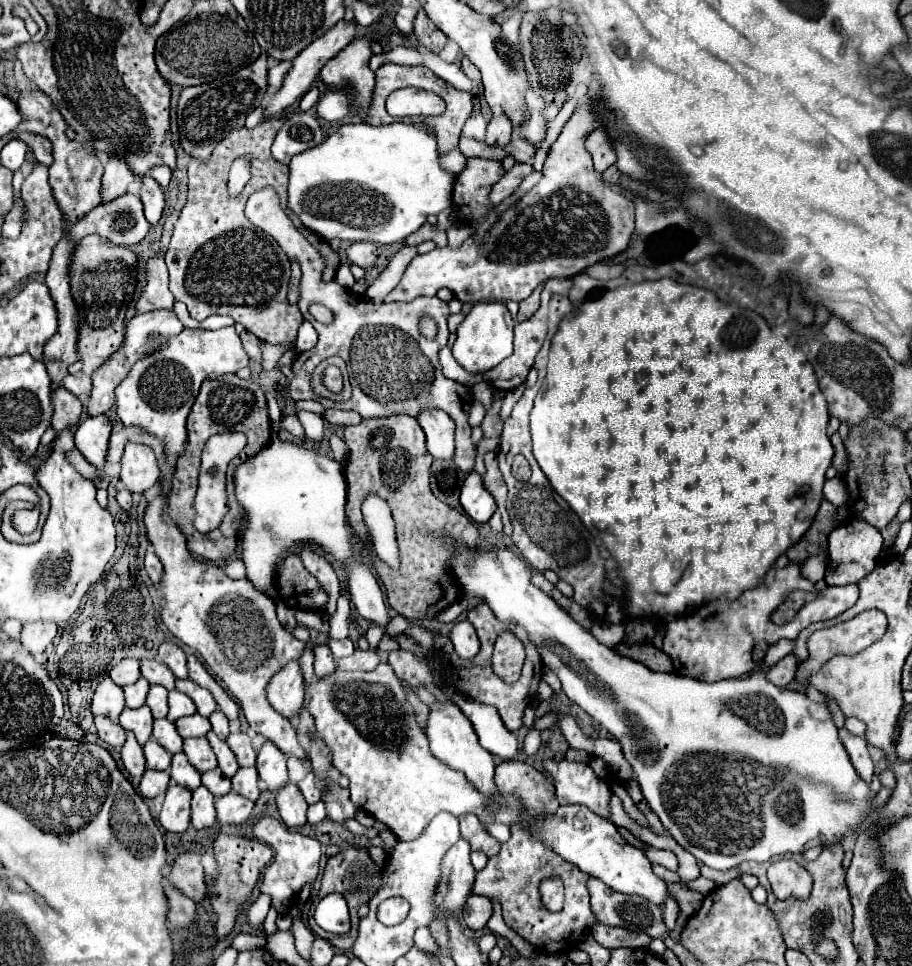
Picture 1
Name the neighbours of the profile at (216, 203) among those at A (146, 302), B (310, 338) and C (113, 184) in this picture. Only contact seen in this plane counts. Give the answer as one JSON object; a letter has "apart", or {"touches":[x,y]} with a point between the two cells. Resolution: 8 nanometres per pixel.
{"A":{"touches":[168,278]},"B":{"touches":[296,334]},"C":"apart"}

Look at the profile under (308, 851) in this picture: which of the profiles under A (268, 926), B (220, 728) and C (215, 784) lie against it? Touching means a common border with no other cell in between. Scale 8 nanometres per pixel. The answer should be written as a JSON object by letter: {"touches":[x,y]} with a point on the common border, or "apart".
{"A":{"touches":[275,909]},"B":"apart","C":"apart"}

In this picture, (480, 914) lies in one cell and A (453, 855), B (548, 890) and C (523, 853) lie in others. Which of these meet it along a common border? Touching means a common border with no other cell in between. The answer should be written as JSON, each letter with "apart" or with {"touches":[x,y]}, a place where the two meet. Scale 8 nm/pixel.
{"A":{"touches":[463,905]},"B":"apart","C":{"touches":[483,895]}}

